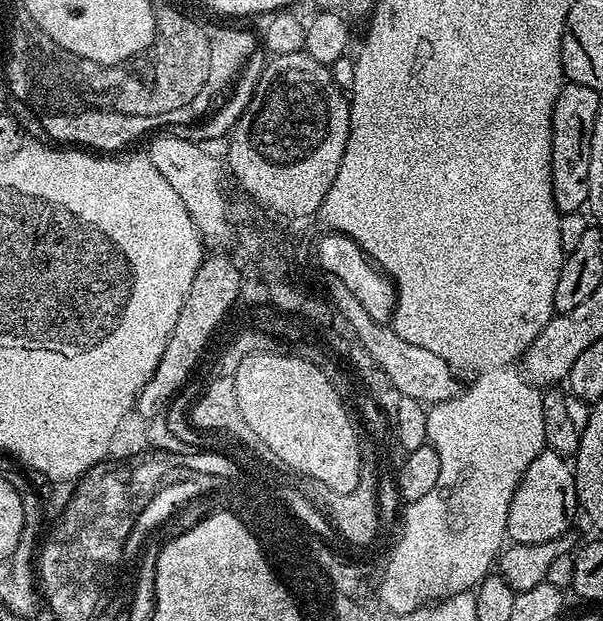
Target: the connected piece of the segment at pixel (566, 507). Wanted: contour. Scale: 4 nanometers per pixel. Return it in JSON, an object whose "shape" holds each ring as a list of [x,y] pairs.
{"shape":[[[543,449],[542,452],[536,456],[528,465],[528,469],[522,474],[522,479],[518,482],[518,488],[516,493],[512,497],[512,505],[508,509],[508,521],[506,522],[506,534],[515,544],[517,543],[540,543],[544,541],[552,541],[553,538],[560,537],[566,531],[571,530],[572,523],[570,523],[570,518],[573,517],[574,511],[579,510],[578,505],[578,494],[576,493],[576,485],[574,484],[574,473],[571,464],[567,460],[563,459],[561,455],[557,455],[555,451],[549,449]]]}

